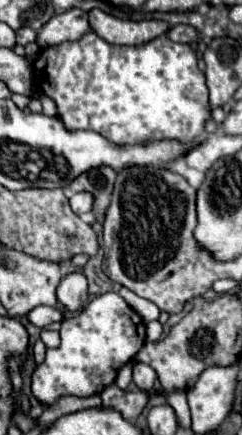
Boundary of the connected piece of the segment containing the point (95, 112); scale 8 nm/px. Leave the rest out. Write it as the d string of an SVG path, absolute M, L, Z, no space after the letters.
M93 31L77 41L63 41L61 45L43 49L33 63L39 91L45 91L59 109L59 117L67 129L89 129L115 145L145 145L145 141L197 141L203 137L205 123L211 119L209 91L205 85L205 73L197 67L197 55L185 43L169 41L167 35L155 37L143 45L111 45L97 37Z

